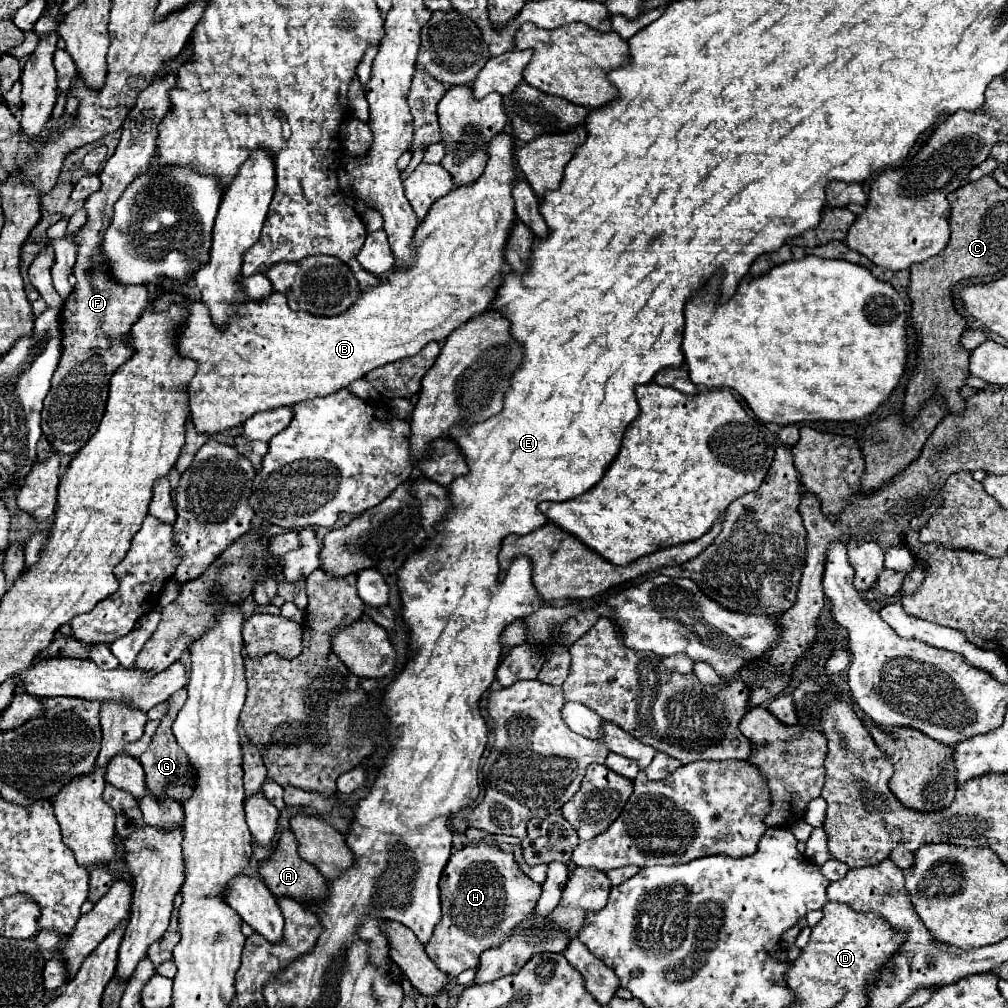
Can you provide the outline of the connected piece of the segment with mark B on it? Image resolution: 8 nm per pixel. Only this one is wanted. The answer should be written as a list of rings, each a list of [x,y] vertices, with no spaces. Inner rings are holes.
[[[502,131],[498,133],[492,141],[490,141],[490,147],[488,147],[488,163],[486,163],[486,169],[484,173],[470,185],[462,185],[462,187],[454,187],[448,195],[440,197],[428,211],[426,219],[420,223],[420,227],[416,229],[416,237],[414,237],[414,243],[418,247],[418,255],[416,255],[416,263],[414,267],[406,269],[406,271],[388,271],[384,273],[380,279],[382,283],[376,287],[376,289],[368,289],[364,291],[364,295],[344,313],[336,315],[336,317],[316,317],[316,315],[310,315],[310,313],[304,313],[304,311],[292,311],[288,307],[288,301],[282,293],[272,293],[272,297],[266,297],[262,301],[254,301],[250,299],[248,305],[242,305],[240,307],[240,317],[234,319],[228,329],[224,329],[224,333],[220,329],[216,329],[212,325],[212,319],[210,319],[210,313],[208,309],[200,303],[200,301],[190,301],[188,305],[188,321],[184,323],[184,327],[180,329],[180,351],[184,351],[188,357],[196,359],[198,361],[198,373],[194,375],[192,383],[188,385],[188,403],[190,403],[190,419],[196,427],[198,433],[206,433],[206,435],[212,435],[212,433],[222,433],[222,431],[228,431],[228,429],[234,429],[234,427],[240,427],[248,417],[260,413],[260,411],[268,411],[268,409],[276,409],[276,407],[288,407],[288,405],[294,405],[298,401],[306,401],[306,399],[314,399],[314,397],[324,397],[328,393],[334,393],[342,387],[348,387],[354,379],[360,379],[364,377],[368,371],[372,371],[374,367],[380,367],[380,365],[386,365],[386,363],[392,363],[392,361],[398,361],[398,359],[404,359],[404,357],[412,357],[416,353],[420,353],[420,349],[430,343],[430,341],[438,341],[442,343],[456,327],[460,327],[462,323],[466,323],[472,315],[476,313],[482,313],[484,309],[488,309],[496,297],[496,291],[498,287],[502,285],[502,279],[504,275],[508,273],[508,263],[504,259],[504,249],[508,245],[508,239],[510,239],[510,233],[512,233],[512,225],[514,225],[514,219],[516,219],[516,213],[514,213],[514,201],[512,201],[512,189],[516,185],[516,179],[518,179],[518,173],[516,173],[516,157],[514,157],[514,149],[516,149],[516,143],[514,143],[514,137],[510,131]]]

